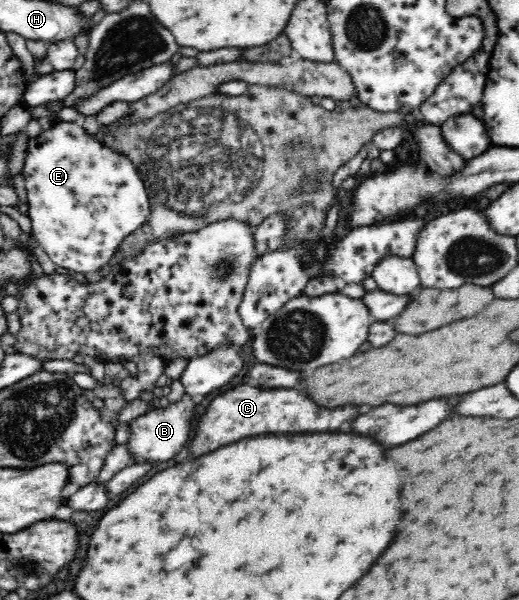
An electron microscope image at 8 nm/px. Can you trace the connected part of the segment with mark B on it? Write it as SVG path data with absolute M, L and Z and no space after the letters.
M185 393L181 399L170 402L167 407L155 408L132 421L130 423L132 433L127 444L129 452L135 456L135 461L169 461L169 459L173 459L183 449L183 445L189 441L198 400Z

